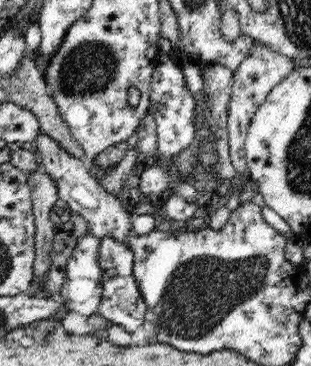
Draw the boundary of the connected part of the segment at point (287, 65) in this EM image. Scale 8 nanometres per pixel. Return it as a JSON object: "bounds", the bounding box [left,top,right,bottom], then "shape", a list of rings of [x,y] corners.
{"bounds":[226,44,295,174],"shape":[[[260,44],[233,71],[233,86],[228,102],[226,121],[230,159],[238,174],[242,174],[247,170],[245,139],[252,116],[260,105],[266,101],[270,91],[272,91],[271,89],[292,73],[292,70],[295,68],[294,64],[290,61],[290,58],[280,54],[280,52],[272,51],[270,48],[264,46],[264,44]]]}

